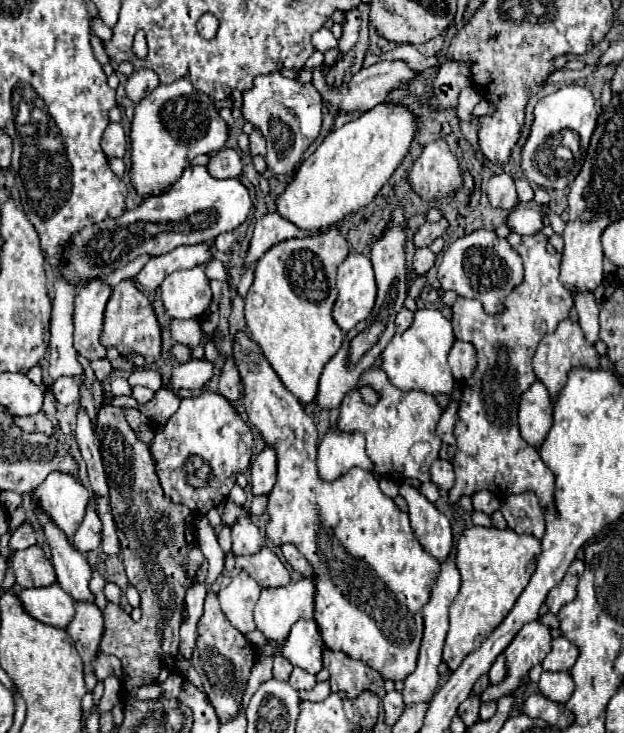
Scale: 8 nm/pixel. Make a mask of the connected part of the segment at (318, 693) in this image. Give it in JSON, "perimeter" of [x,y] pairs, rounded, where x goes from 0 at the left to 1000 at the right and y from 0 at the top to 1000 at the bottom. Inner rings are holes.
{"perimeter":[[[526,929],[506,932],[506,937],[497,940],[497,943],[481,943],[481,954],[484,954],[484,956],[519,956],[526,948],[529,948],[529,935],[526,935]]]}

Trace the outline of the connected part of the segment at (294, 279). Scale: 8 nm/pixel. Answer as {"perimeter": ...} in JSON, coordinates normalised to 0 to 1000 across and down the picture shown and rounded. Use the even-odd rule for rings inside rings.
{"perimeter":[[[542,307],[510,318],[510,323],[452,329],[433,337],[410,359],[407,386],[394,402],[401,460],[413,465],[449,520],[484,553],[506,547],[513,509],[548,473],[551,457],[532,432],[532,419],[542,405],[538,367],[558,345],[558,329],[548,323]],[[497,342],[513,353],[516,370],[503,370],[503,348]]]}

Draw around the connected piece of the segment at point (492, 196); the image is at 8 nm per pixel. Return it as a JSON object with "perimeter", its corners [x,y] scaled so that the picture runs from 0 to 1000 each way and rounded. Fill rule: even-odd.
{"perimeter":[[[811,236],[792,239],[792,241],[782,247],[779,263],[782,263],[785,280],[788,280],[788,282],[798,282],[798,285],[808,285],[808,288],[824,285],[827,277],[830,277],[824,244],[821,244],[817,239],[811,239]]]}

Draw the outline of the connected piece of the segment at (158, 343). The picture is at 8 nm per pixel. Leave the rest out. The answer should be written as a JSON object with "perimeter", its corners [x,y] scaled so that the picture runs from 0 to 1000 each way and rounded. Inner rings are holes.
{"perimeter":[[[205,381],[196,383],[176,402],[173,416],[170,416],[170,427],[167,427],[167,452],[160,457],[160,468],[176,476],[189,476],[192,484],[208,484],[208,482],[221,482],[228,484],[237,495],[247,495],[250,490],[256,490],[260,484],[260,449],[250,432],[250,424],[240,413],[240,408],[221,397],[221,392]],[[244,446],[250,446],[250,457],[244,454]]]}

